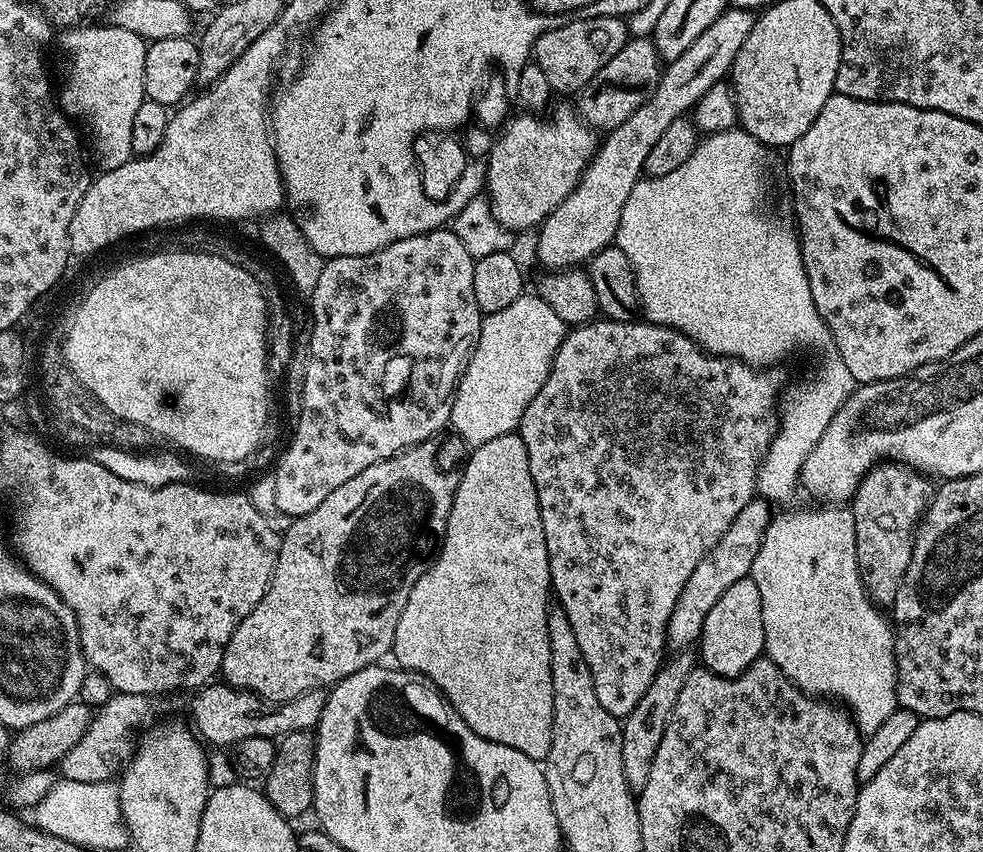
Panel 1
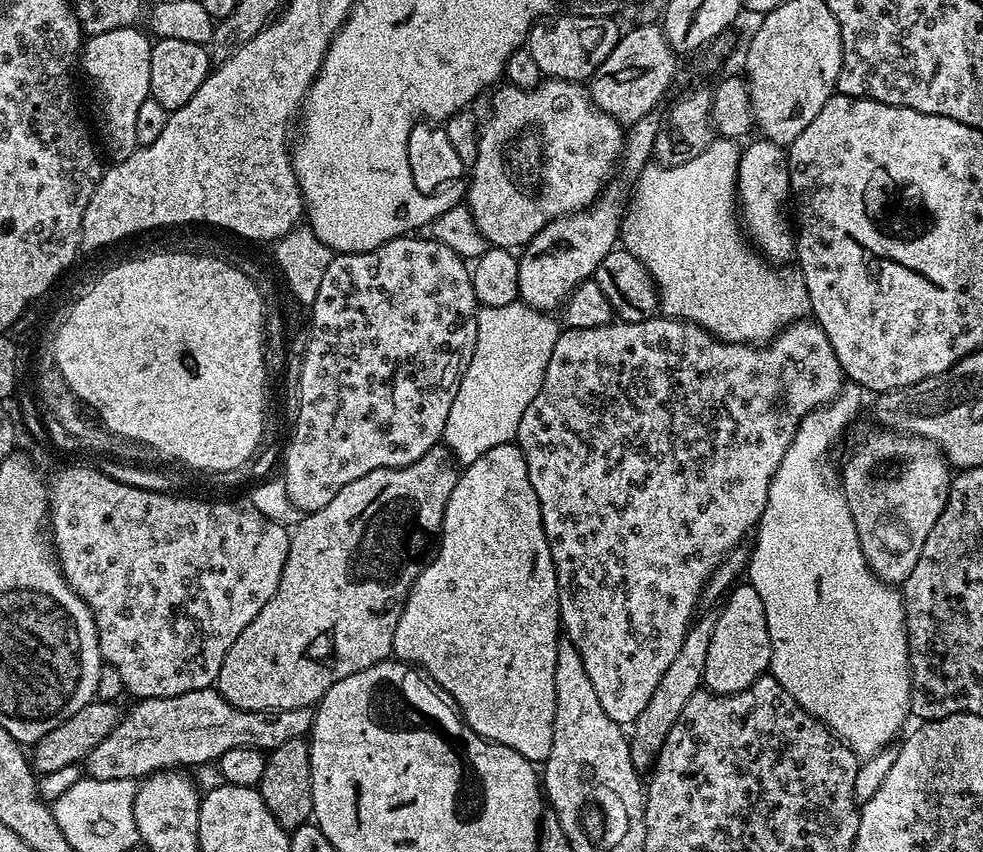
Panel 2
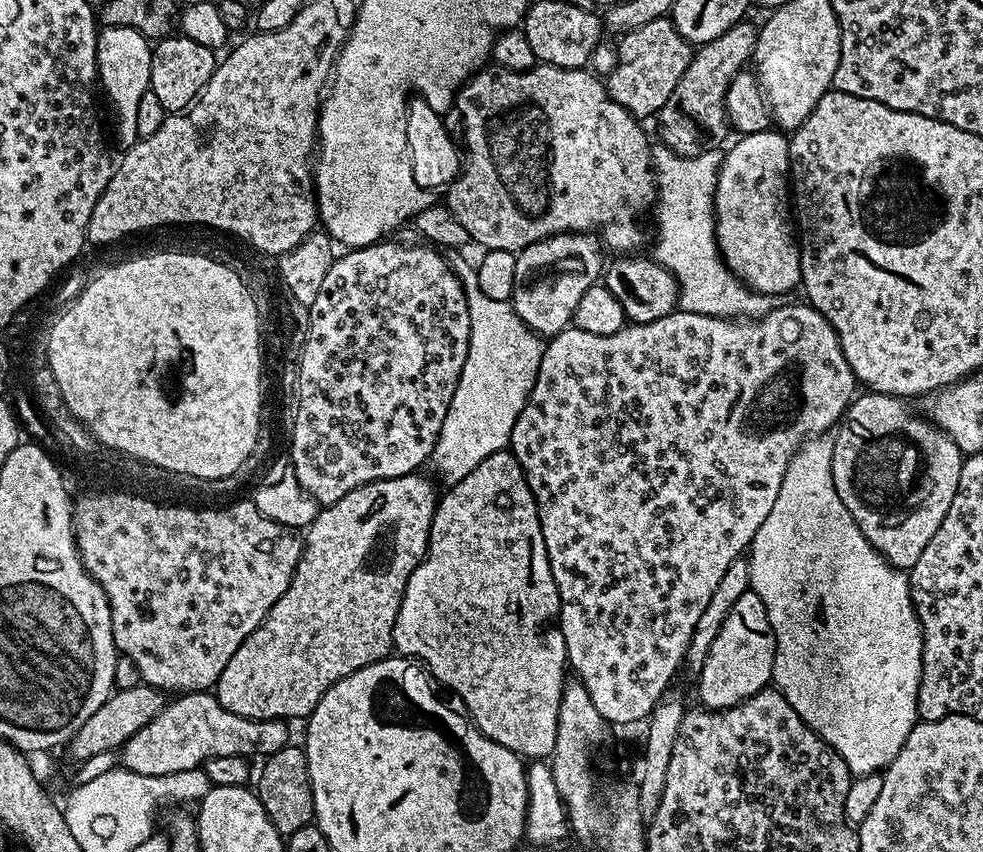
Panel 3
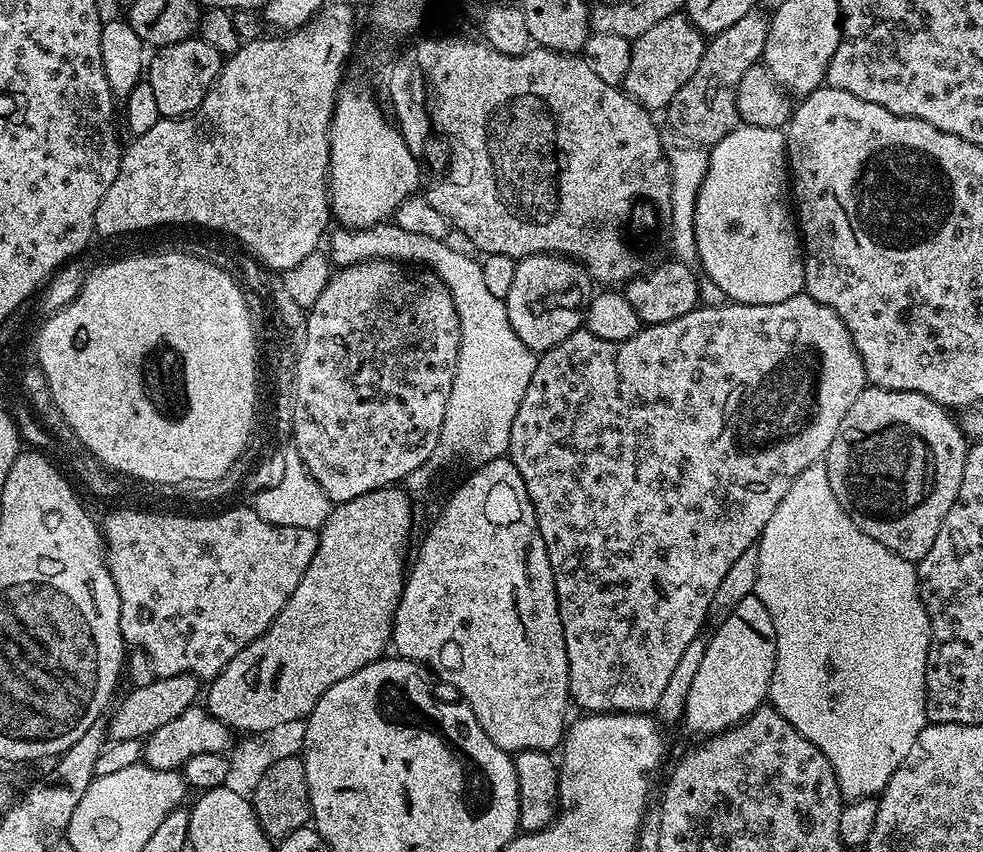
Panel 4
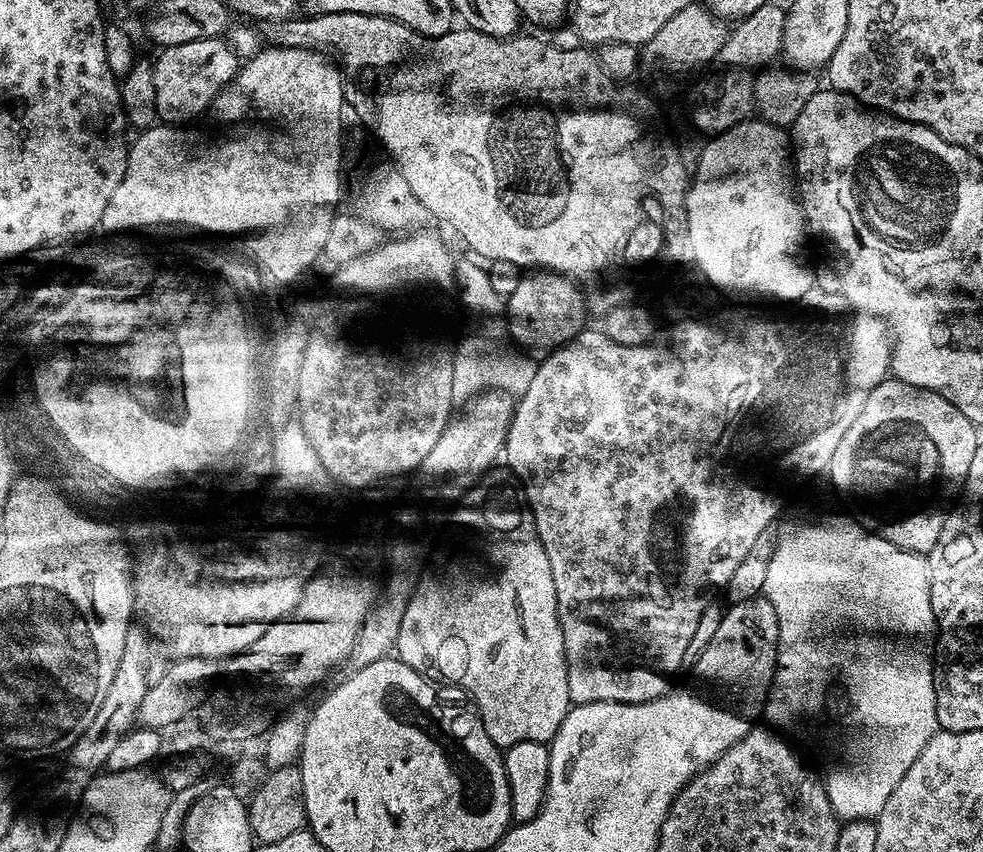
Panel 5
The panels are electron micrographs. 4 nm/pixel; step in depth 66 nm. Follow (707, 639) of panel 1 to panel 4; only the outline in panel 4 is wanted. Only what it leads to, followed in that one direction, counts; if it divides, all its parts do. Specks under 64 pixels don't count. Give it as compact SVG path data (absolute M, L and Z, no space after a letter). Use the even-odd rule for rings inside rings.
M756 595L742 598L738 606L723 622L715 625L716 633L710 636L706 646L706 654L702 654L702 666L698 666L698 674L694 674L694 683L690 686L690 694L686 698L683 723L688 724L692 732L703 734L719 734L735 728L750 714L754 714L768 700L768 687L772 681L775 666L775 630L770 618L770 610L762 606Z

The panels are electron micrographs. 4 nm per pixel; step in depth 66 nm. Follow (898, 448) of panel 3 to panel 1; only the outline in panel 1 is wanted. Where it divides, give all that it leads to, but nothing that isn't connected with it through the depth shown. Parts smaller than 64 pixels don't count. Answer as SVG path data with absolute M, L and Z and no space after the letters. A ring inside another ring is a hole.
M881 462L862 478L850 507L857 538L857 564L869 599L877 606L891 606L898 598L898 586L910 566L912 542L921 519L932 503L934 484L923 472L899 462Z

